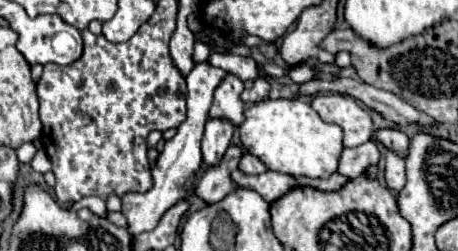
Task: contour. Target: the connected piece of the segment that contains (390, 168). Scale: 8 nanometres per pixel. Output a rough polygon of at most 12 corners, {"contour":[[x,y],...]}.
{"contour":[[389,154],[385,180],[391,190],[405,186],[405,160]]}

